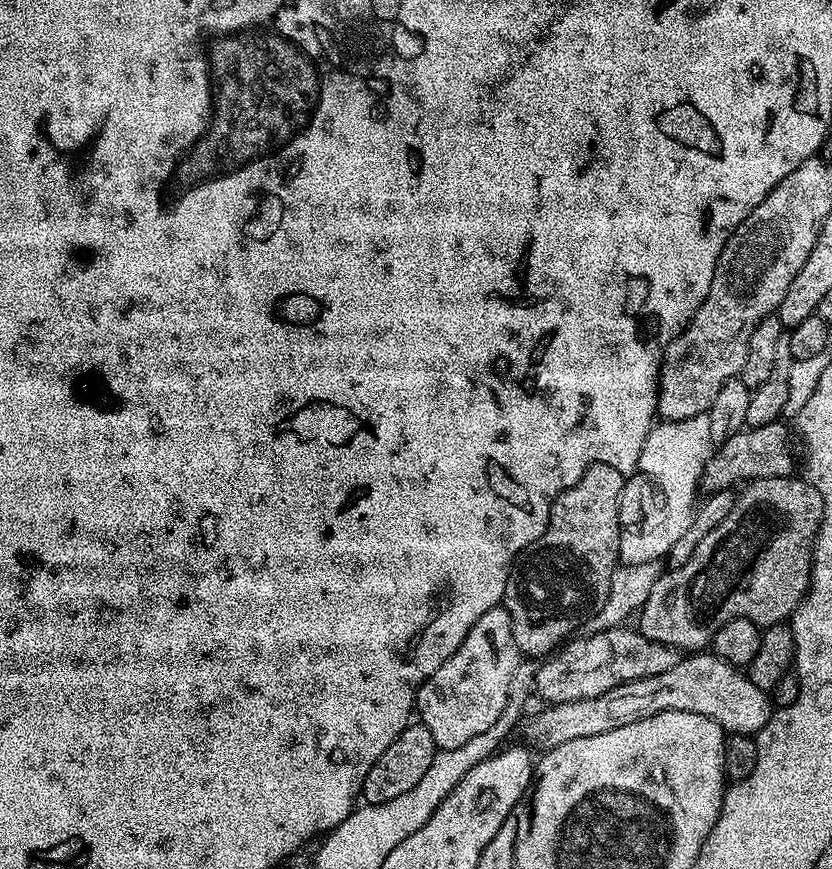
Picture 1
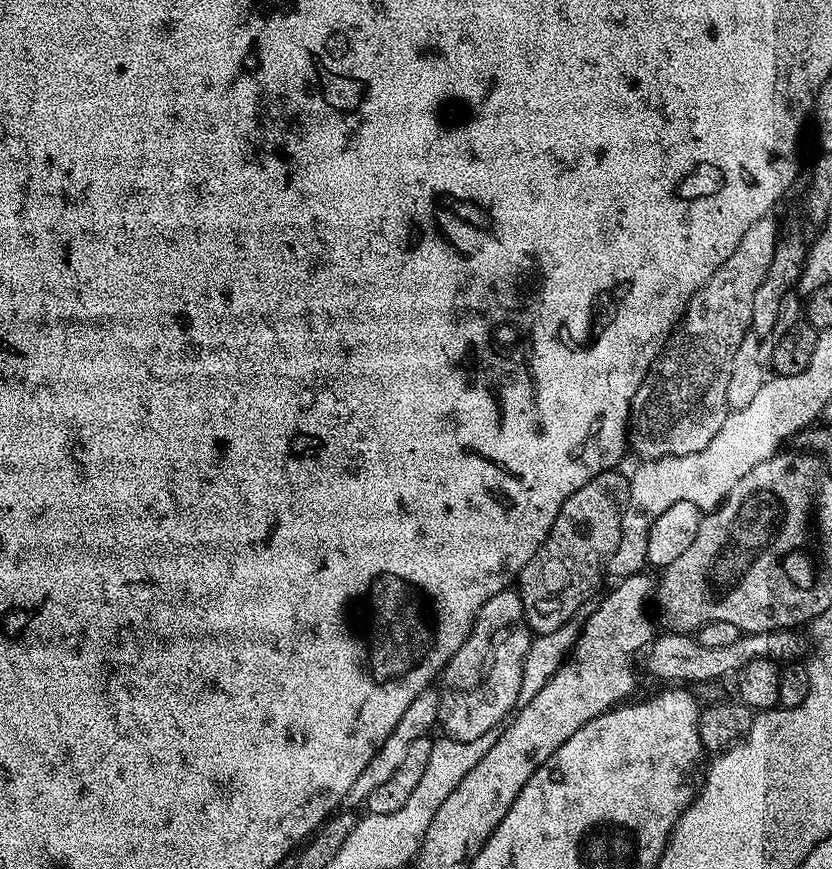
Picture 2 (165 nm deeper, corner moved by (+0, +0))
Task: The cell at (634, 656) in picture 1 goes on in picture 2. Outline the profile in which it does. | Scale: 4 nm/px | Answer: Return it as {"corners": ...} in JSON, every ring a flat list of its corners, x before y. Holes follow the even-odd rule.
{"corners":[[775,628,772,632,750,632,741,635,740,639,735,640,730,646,707,648,696,640,695,635,665,631,664,636,657,635,650,645,650,651,647,653,649,654,648,668,658,679,668,680,664,682,683,682,685,685,693,686,692,684,700,684,703,680,712,680,715,676,731,677,739,672,746,662,758,658,792,662,803,657,804,640,798,633,796,628]]}

